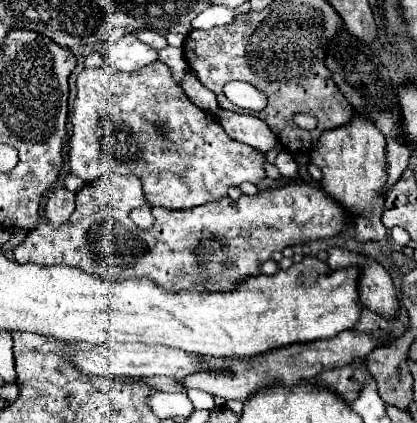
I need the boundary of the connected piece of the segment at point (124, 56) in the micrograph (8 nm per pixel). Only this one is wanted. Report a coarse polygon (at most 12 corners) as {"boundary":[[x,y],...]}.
{"boundary":[[134,35],[104,43],[98,53],[118,71],[158,59]]}

